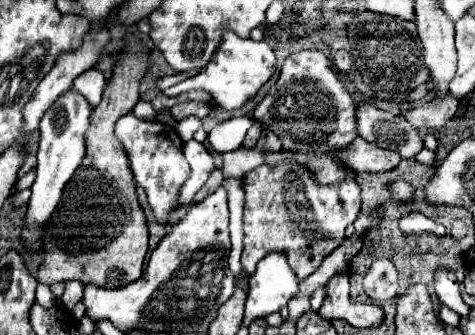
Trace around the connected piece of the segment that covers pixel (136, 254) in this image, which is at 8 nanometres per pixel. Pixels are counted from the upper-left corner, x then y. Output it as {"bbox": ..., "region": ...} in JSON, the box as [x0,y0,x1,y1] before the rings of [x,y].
{"bbox":[38,34,150,288],"region":[[[128,34],[126,36],[126,48],[122,56],[118,56],[114,64],[114,78],[104,90],[102,102],[92,112],[92,122],[86,136],[86,156],[72,176],[72,180],[66,184],[64,198],[60,206],[56,208],[54,216],[48,222],[46,228],[46,244],[44,244],[44,264],[38,270],[38,282],[42,284],[56,284],[56,282],[68,282],[68,280],[80,280],[82,284],[94,284],[102,288],[122,288],[126,284],[136,282],[142,276],[142,264],[148,250],[148,224],[144,210],[136,196],[136,180],[132,176],[132,168],[128,164],[128,156],[124,152],[124,146],[114,134],[114,124],[120,116],[130,114],[136,102],[140,100],[140,80],[150,70],[150,54],[142,46],[142,42]]]}

